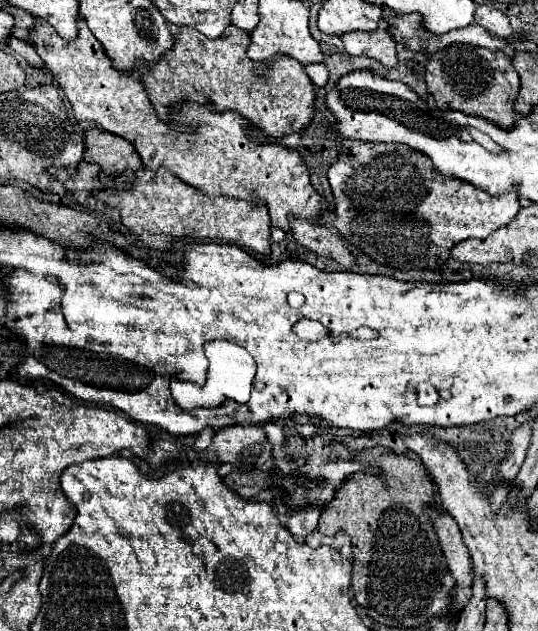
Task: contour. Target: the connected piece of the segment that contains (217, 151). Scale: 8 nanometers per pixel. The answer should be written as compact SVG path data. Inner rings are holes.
M79 18L79 36L71 42L59 38L45 20L37 20L31 30L31 38L37 54L45 62L45 68L65 90L75 118L95 122L97 128L129 140L141 156L143 166L151 170L165 166L185 184L199 188L199 192L209 196L225 194L235 198L259 198L267 204L271 224L285 232L289 232L289 214L311 222L323 214L321 204L325 198L309 184L309 170L295 150L281 144L253 144L247 138L249 126L237 112L227 110L211 114L211 110L205 110L195 102L181 104L175 114L177 124L181 122L191 126L195 132L185 134L171 130L163 120L159 120L143 84L113 68L101 42L91 34L83 18Z

